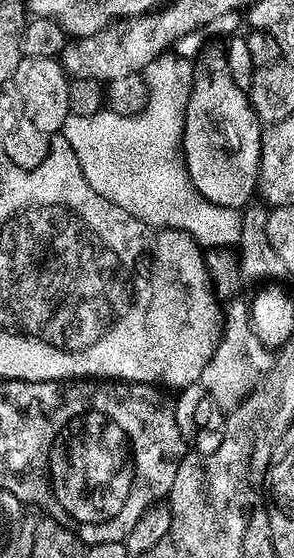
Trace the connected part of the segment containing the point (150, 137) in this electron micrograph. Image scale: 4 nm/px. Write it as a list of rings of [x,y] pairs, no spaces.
[[[163,53],[144,72],[146,105],[138,115],[117,115],[103,109],[92,117],[69,115],[60,132],[72,145],[83,179],[133,219],[167,231],[183,231],[203,248],[238,245],[242,214],[236,207],[212,205],[192,185],[182,156],[182,134],[190,96],[192,67],[174,53]]]

